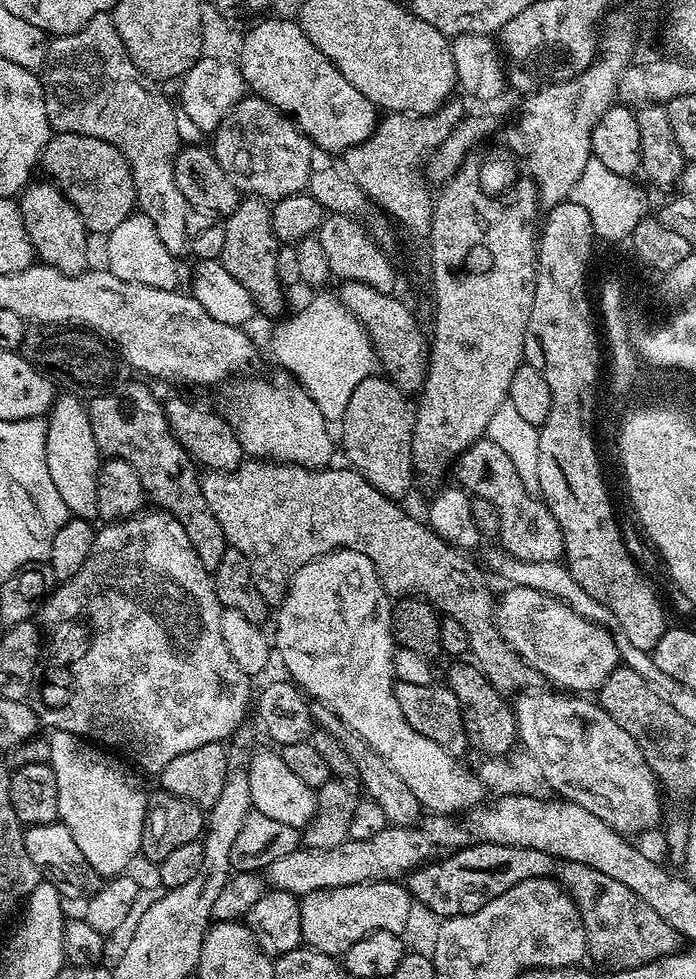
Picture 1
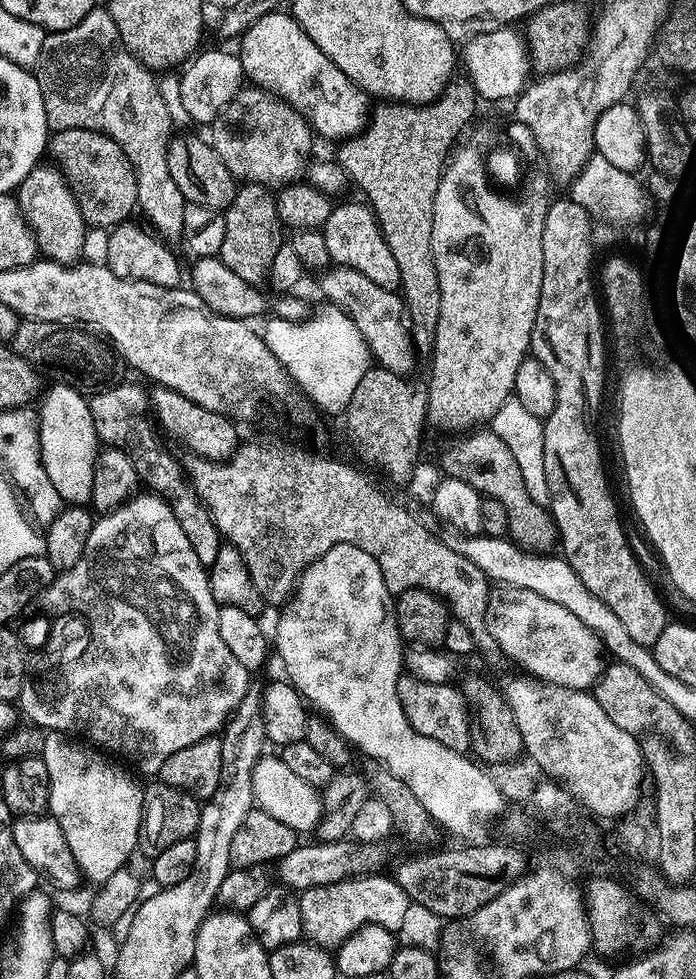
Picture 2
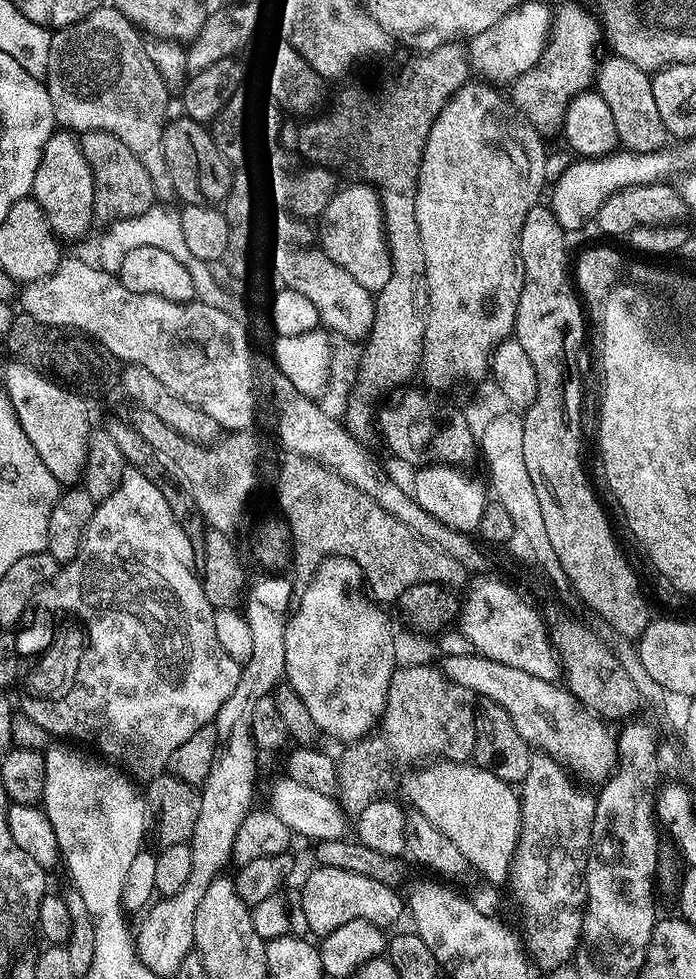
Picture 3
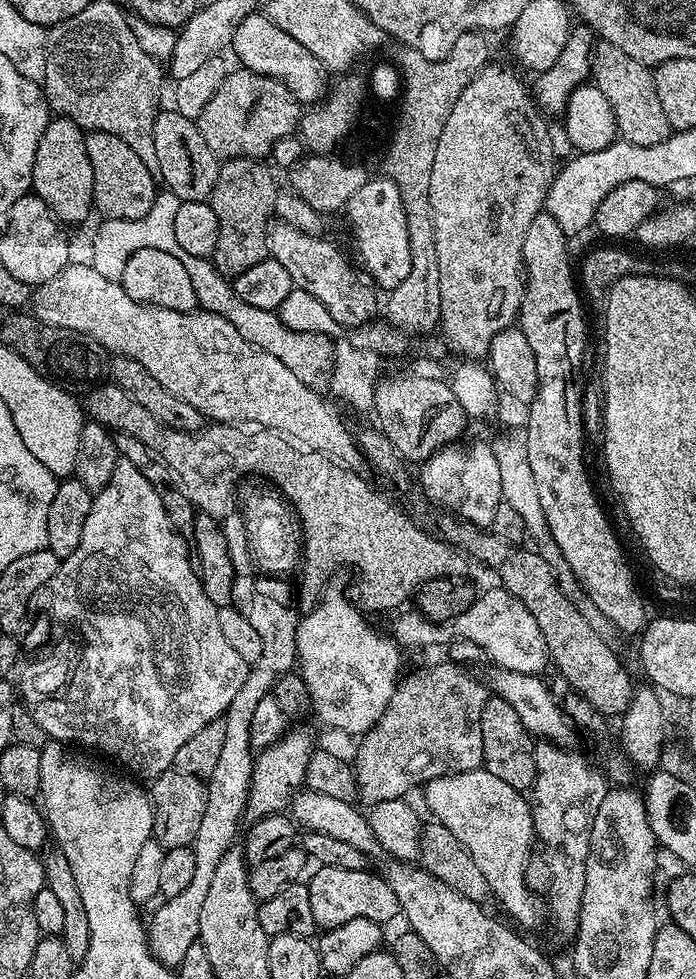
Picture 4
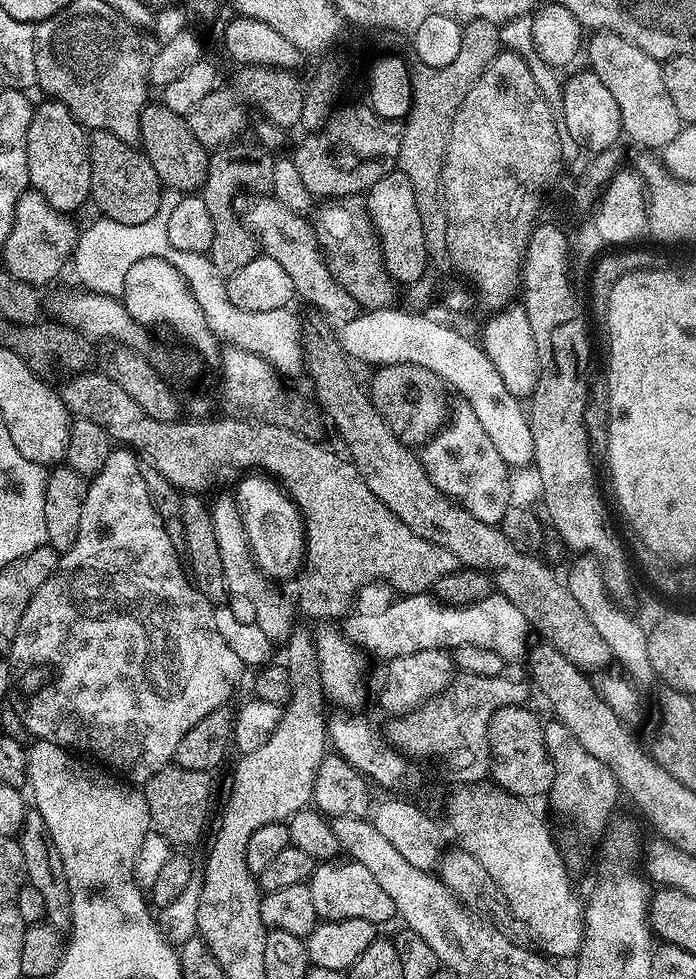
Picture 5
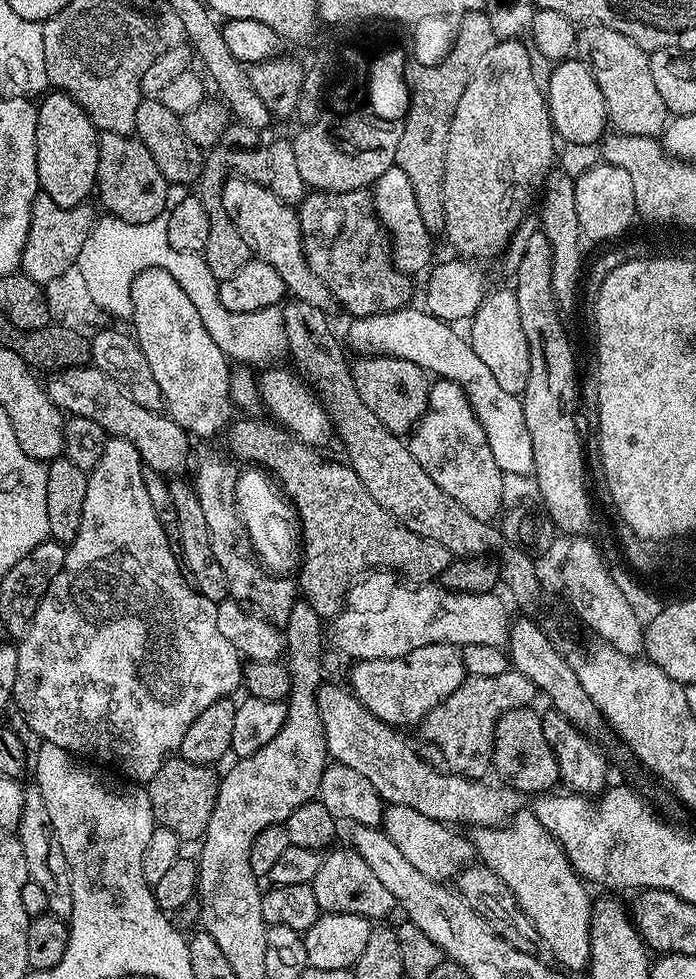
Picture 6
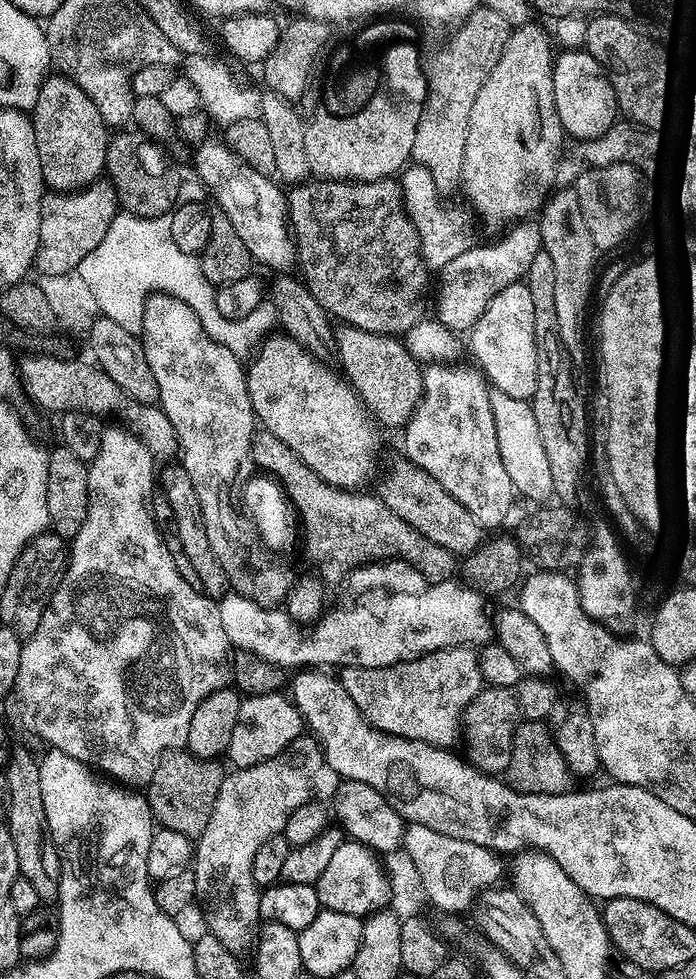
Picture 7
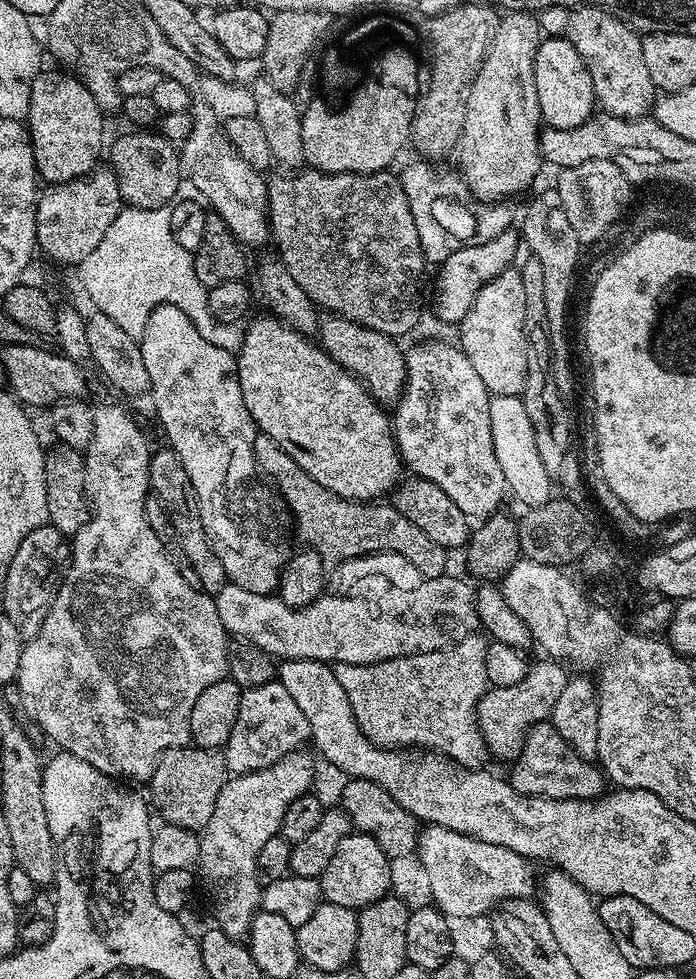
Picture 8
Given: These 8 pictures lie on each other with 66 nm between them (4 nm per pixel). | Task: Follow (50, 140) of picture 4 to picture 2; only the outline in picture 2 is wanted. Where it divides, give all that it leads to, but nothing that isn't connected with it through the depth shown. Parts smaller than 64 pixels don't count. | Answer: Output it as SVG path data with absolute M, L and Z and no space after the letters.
M41 162L26 174L26 178L15 193L24 217L36 235L39 251L47 259L57 260L60 264L75 264L84 252L84 239L90 233L89 225L84 223L84 215L76 193L68 177L55 163Z

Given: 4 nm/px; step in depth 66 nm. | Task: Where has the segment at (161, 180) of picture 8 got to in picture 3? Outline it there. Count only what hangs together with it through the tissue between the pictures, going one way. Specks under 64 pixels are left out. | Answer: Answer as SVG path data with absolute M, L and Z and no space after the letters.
M85 132L79 137L80 150L90 168L94 180L93 217L97 221L125 220L142 214L153 207L154 191L146 168L126 145L109 132Z

